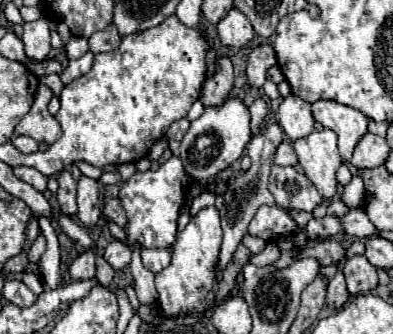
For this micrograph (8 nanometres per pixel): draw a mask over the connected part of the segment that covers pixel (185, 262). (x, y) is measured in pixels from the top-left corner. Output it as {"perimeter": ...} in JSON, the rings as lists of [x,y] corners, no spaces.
{"perimeter":[[[217,207],[201,209],[195,217],[191,217],[187,227],[177,235],[175,245],[171,247],[173,257],[169,267],[165,267],[155,275],[155,285],[157,285],[163,313],[177,315],[187,311],[205,311],[205,295],[217,283],[215,263],[221,247],[221,235],[223,233],[221,233]]]}

